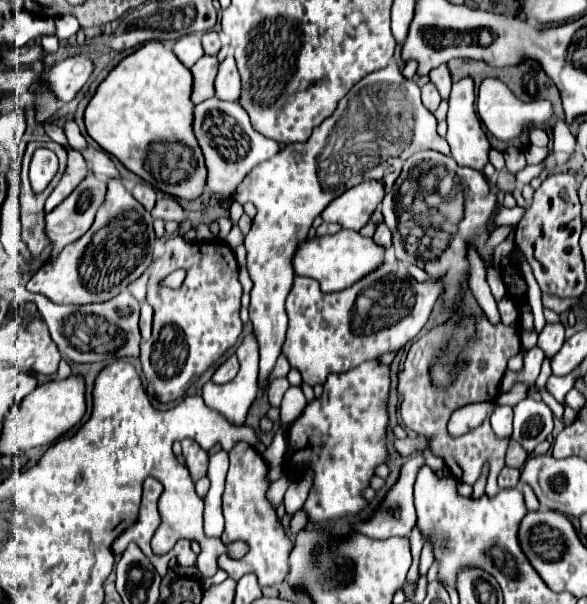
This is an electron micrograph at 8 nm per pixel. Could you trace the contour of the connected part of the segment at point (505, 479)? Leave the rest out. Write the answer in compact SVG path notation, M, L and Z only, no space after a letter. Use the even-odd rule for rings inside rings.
M502 467L500 475L498 475L498 487L500 487L500 489L516 487L516 485L518 485L518 479L520 479L520 471L518 471L518 469Z

